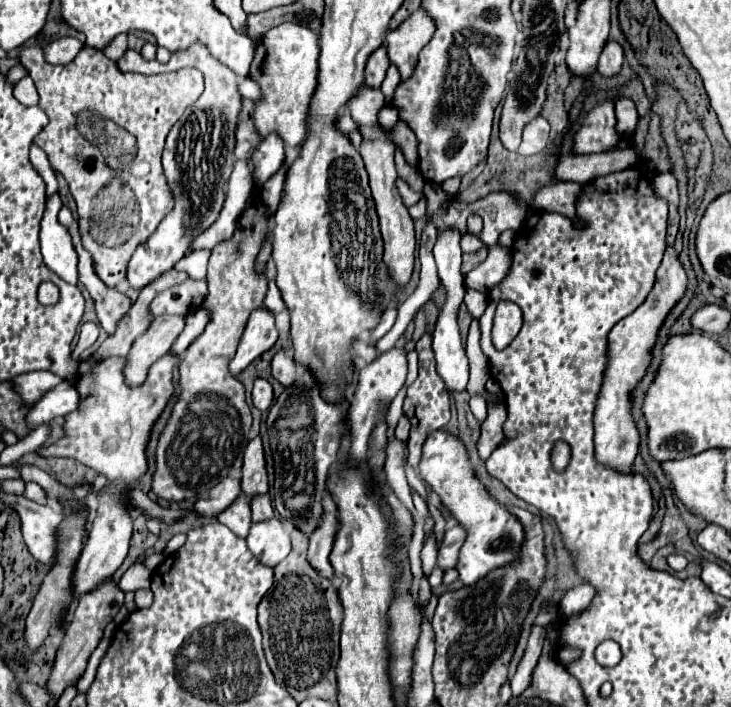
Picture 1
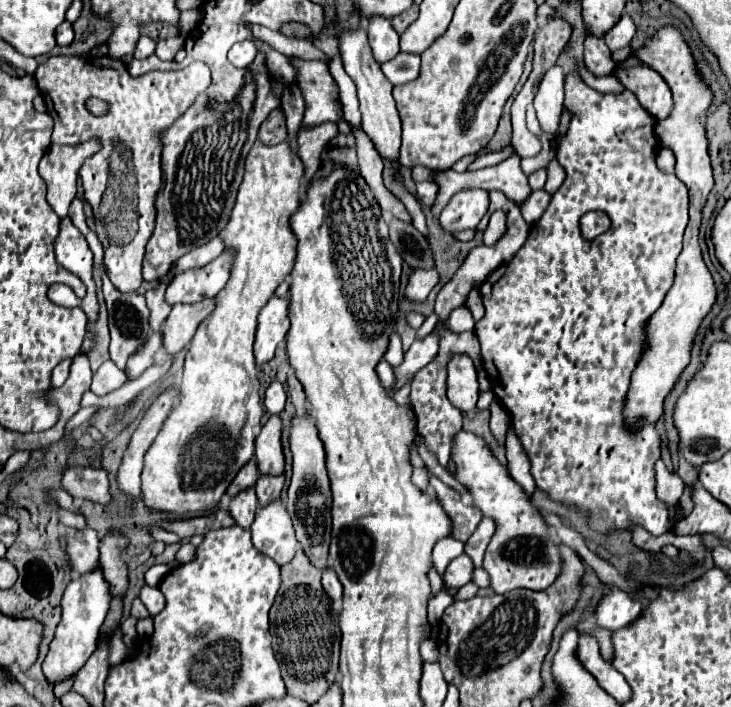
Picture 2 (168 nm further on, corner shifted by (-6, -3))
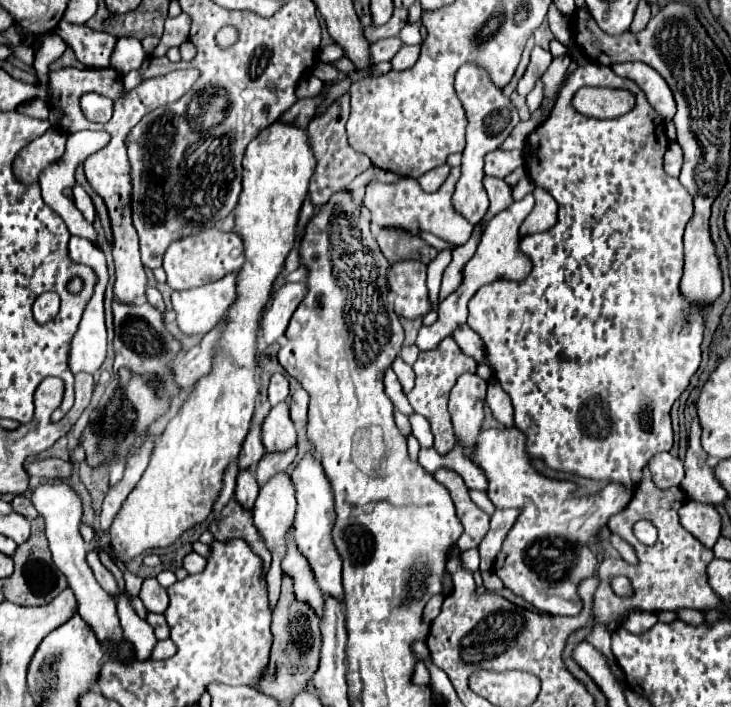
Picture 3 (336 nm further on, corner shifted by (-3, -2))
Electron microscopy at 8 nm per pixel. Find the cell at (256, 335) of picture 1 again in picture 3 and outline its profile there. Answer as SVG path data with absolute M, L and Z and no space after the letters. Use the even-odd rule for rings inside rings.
M287 283L273 293L271 303L267 305L267 311L261 321L263 323L261 325L263 341L267 345L275 343L279 337L283 337L293 311L305 297L305 291L307 291L307 287L303 283Z

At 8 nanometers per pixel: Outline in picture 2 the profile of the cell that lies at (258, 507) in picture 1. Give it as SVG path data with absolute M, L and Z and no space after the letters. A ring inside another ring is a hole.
M284 474L282 476L260 476L258 484L254 486L260 504L270 504L278 500L282 486L284 486Z

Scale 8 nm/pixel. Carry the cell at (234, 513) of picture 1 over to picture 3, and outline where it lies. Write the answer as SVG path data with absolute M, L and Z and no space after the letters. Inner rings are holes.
M241 471L237 477L237 487L235 487L235 501L243 507L243 509L251 509L255 499L259 493L259 485L253 477L251 471Z

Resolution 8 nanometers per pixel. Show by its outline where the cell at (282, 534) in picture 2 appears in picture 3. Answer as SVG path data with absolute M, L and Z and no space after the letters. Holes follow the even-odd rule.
M279 473L275 475L267 485L261 487L259 497L253 505L253 523L257 533L263 537L273 561L271 567L267 571L267 585L271 591L271 609L275 607L277 599L279 599L279 587L281 587L281 561L287 553L287 535L293 527L293 519L295 519L295 495L293 495L293 487L291 487L291 479L289 473Z

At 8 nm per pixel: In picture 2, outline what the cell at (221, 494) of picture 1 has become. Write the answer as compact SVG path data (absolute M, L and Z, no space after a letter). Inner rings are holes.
M252 458L250 464L246 464L246 466L242 466L242 470L238 470L238 476L232 480L232 484L228 486L228 492L226 494L228 496L234 496L234 494L238 494L238 492L242 492L246 488L252 488L256 484L258 476L260 476L260 472L258 472L256 460Z

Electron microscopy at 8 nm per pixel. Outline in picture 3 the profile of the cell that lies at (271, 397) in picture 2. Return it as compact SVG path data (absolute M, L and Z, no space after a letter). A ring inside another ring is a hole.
M275 373L271 377L271 381L269 381L267 393L269 393L269 403L271 405L277 405L277 403L285 401L289 397L289 383L287 383L287 379L281 373Z

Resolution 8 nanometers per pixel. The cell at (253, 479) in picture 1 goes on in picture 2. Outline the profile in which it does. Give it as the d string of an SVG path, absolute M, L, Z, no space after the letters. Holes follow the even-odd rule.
M272 414L256 436L256 460L260 474L278 476L284 472L284 452L282 452L282 418Z

